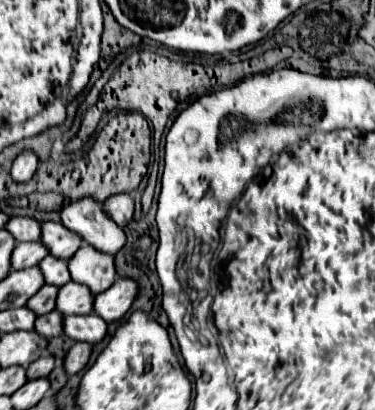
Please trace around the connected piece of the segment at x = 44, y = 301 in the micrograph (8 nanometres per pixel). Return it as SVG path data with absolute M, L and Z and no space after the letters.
M47 284L45 288L41 288L41 290L27 302L27 308L31 308L37 316L51 312L51 310L55 308L55 296L57 296L57 292L59 292L59 288Z

